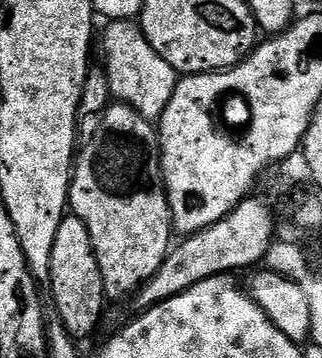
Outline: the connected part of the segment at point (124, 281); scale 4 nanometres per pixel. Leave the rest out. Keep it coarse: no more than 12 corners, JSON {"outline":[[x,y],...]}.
{"outline":[[114,102],[72,169],[111,301],[172,247],[157,127]]}

